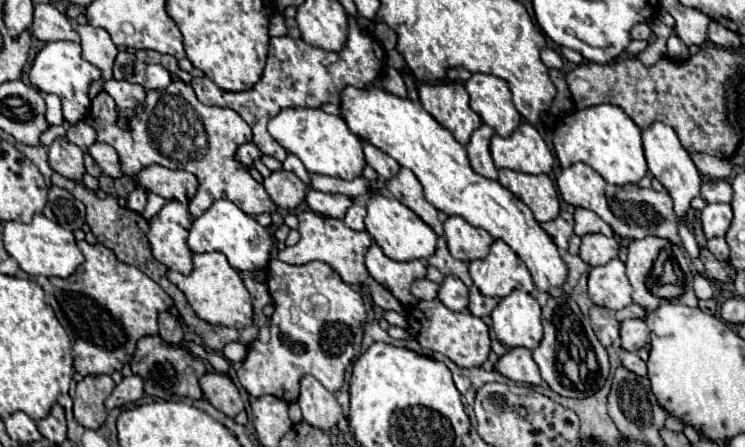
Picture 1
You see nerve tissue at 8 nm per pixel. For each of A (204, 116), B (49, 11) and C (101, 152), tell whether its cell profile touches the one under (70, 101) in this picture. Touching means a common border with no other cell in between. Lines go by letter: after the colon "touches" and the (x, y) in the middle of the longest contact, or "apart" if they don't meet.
A: touches (89, 110)
B: touches (63, 40)
C: apart

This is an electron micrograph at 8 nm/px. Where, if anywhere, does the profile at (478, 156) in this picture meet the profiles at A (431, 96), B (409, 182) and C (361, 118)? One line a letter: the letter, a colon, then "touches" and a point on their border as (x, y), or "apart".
A: touches (472, 133)
B: apart
C: touches (474, 169)

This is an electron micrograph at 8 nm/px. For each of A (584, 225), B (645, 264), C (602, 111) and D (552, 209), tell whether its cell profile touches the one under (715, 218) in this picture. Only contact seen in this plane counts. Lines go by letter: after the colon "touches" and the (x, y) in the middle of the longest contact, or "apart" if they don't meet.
A: apart
B: apart
C: apart
D: apart

